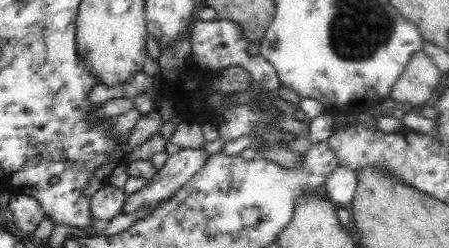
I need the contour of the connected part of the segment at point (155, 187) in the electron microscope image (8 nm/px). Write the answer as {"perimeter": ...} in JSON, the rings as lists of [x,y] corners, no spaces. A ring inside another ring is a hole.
{"perimeter":[[[181,149],[179,154],[167,160],[165,166],[158,170],[141,190],[126,195],[119,215],[133,215],[145,206],[172,197],[197,174],[198,170],[201,170],[208,158],[202,149]]]}

